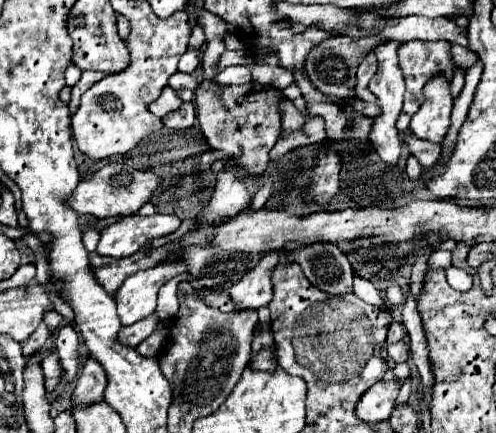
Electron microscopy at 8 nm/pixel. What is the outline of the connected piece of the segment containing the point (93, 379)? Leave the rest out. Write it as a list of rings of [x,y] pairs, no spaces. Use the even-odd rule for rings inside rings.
[[[88,357],[86,365],[84,365],[80,377],[78,377],[78,385],[72,393],[70,403],[86,407],[94,401],[100,401],[104,389],[106,389],[106,371],[102,371],[98,361]]]

